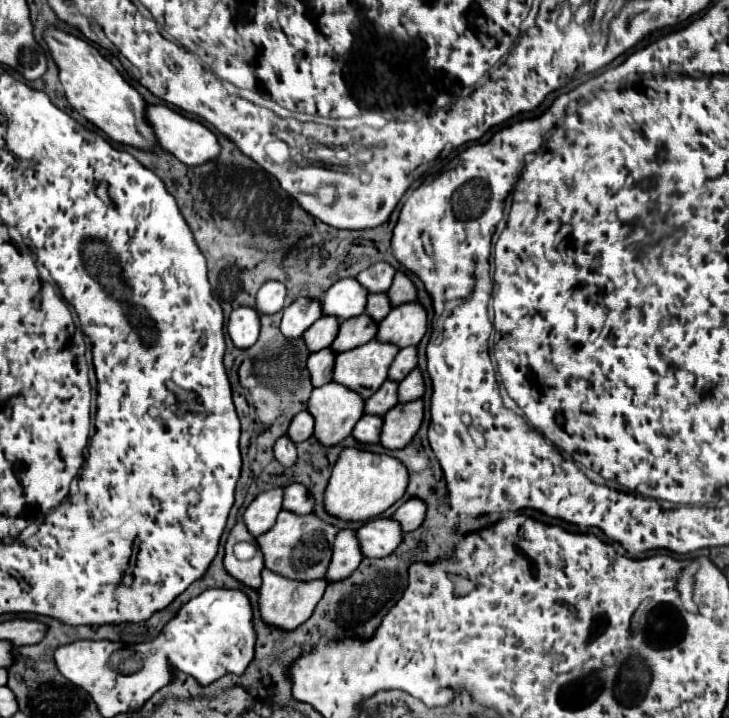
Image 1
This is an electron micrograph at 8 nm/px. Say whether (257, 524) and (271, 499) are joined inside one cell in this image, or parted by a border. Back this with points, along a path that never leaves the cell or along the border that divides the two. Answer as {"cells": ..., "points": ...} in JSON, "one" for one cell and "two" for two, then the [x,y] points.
{"cells":"one","points":[[263,524]]}

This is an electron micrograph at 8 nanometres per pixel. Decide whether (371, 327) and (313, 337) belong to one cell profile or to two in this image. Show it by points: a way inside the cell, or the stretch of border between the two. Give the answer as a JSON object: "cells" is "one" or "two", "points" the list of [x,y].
{"cells":"two","points":[[331,347],[331,344],[333,344],[333,340],[337,337],[337,334],[339,333],[339,326],[341,325],[341,321]]}

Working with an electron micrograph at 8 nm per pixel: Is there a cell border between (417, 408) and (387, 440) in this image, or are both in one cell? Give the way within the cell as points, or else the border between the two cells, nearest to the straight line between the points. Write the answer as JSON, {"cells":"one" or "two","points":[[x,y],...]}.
{"cells":"one","points":[[403,420]]}

